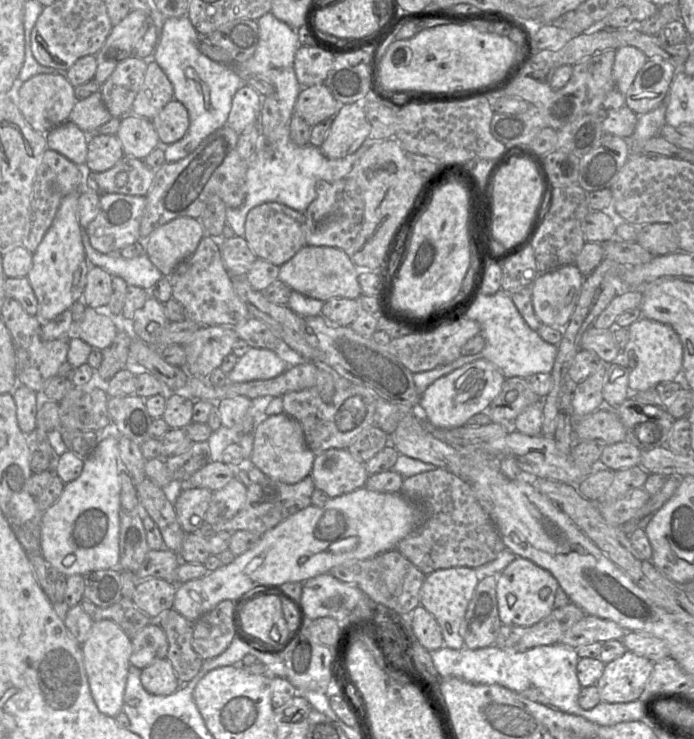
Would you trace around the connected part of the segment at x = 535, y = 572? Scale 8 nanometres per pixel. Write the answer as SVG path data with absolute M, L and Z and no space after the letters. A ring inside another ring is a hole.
M516 557L500 574L496 593L502 625L528 627L547 617L554 608L559 588L557 579L546 569L529 559Z

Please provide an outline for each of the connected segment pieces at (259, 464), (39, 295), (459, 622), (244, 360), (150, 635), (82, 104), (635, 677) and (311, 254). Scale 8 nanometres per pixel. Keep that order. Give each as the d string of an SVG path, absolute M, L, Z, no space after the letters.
M280 413L268 416L254 429L254 446L251 462L268 478L295 484L311 474L316 454L306 443L301 424L287 415Z
M80 192L68 194L61 202L51 226L33 253L28 280L38 301L38 317L50 321L70 310L74 303L82 301L91 267L82 244L82 228L78 220L78 199Z
M471 567L439 569L426 575L420 590L420 605L427 609L438 622L444 640L443 646L454 650L464 647L463 620L478 583L476 571Z
M251 348L239 358L227 376L232 383L269 380L278 377L286 369L287 363L274 351L265 348Z
M158 624L145 626L132 639L132 644L130 663L141 670L155 660L166 658L169 649L167 636Z
M95 92L85 99L75 103L69 120L88 135L111 119L111 114L105 107L100 92Z
M626 651L621 657L605 664L596 682L602 702L626 703L645 695L646 683L653 671L654 662Z
M306 245L280 267L278 280L292 291L323 302L332 298L358 299L362 295L358 282L360 271L342 249Z

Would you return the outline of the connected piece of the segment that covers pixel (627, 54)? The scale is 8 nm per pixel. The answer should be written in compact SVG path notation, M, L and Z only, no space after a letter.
M623 45L615 50L612 70L616 87L626 95L637 73L648 60L647 56L634 46Z

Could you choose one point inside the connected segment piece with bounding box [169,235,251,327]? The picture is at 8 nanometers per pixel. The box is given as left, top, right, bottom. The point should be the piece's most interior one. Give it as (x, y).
(201, 284)

